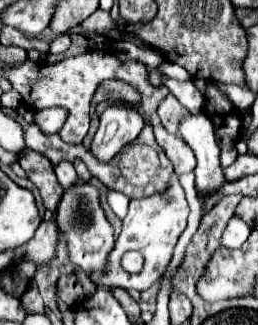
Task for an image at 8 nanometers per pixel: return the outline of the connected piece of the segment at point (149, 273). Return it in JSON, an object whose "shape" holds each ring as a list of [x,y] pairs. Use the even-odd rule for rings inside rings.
{"shape":[[[173,174],[171,184],[167,188],[165,194],[155,194],[155,196],[145,196],[139,200],[131,200],[129,204],[129,214],[123,220],[123,230],[115,240],[115,246],[109,254],[107,266],[103,268],[103,272],[91,272],[89,278],[95,284],[101,284],[105,288],[123,288],[123,290],[147,290],[153,282],[157,282],[167,264],[171,262],[173,256],[173,248],[181,236],[181,232],[187,228],[187,216],[189,216],[189,204],[185,200],[185,192],[177,180],[177,176]],[[127,250],[137,250],[145,256],[145,266],[139,274],[127,274],[121,268],[121,256]]]}

